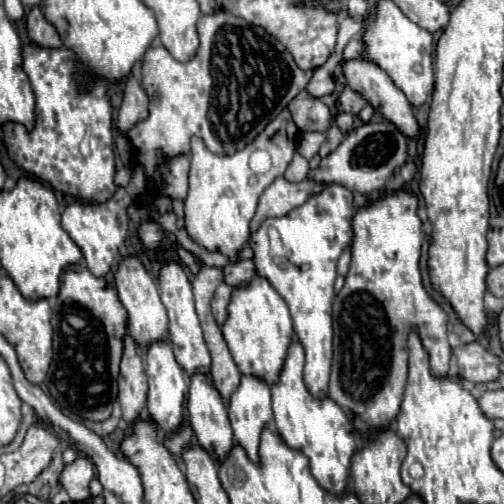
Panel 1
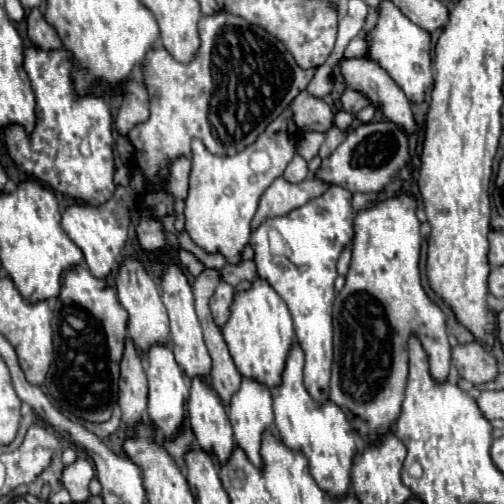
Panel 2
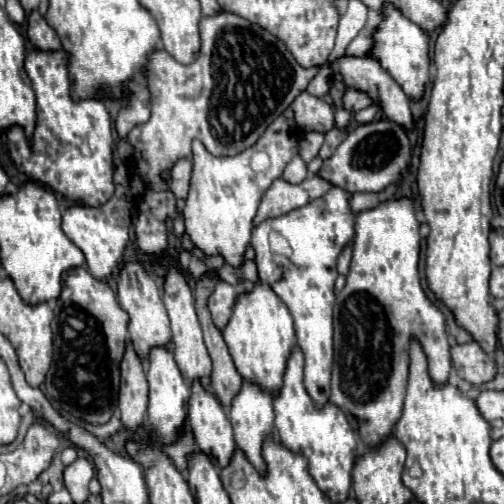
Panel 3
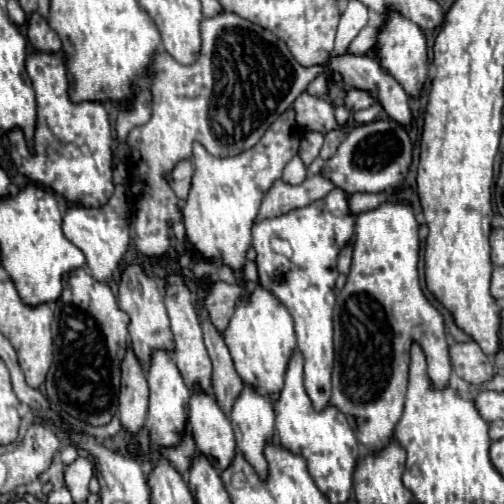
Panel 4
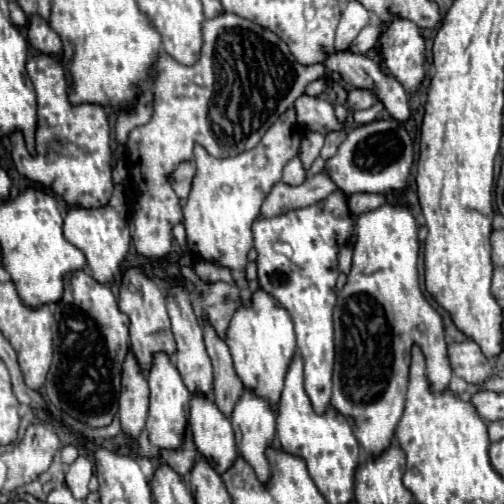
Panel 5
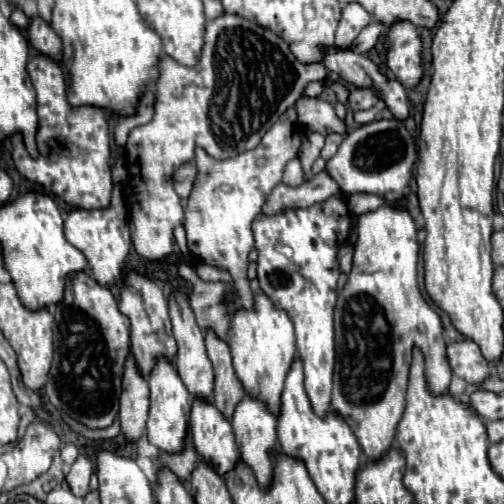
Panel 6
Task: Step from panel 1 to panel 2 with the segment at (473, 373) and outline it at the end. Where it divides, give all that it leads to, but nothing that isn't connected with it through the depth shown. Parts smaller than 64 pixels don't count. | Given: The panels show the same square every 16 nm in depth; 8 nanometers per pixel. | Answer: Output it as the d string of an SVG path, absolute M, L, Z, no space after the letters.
M476 340L470 344L454 346L452 360L458 368L458 376L476 386L494 380L498 374L496 358L490 352L486 352Z

